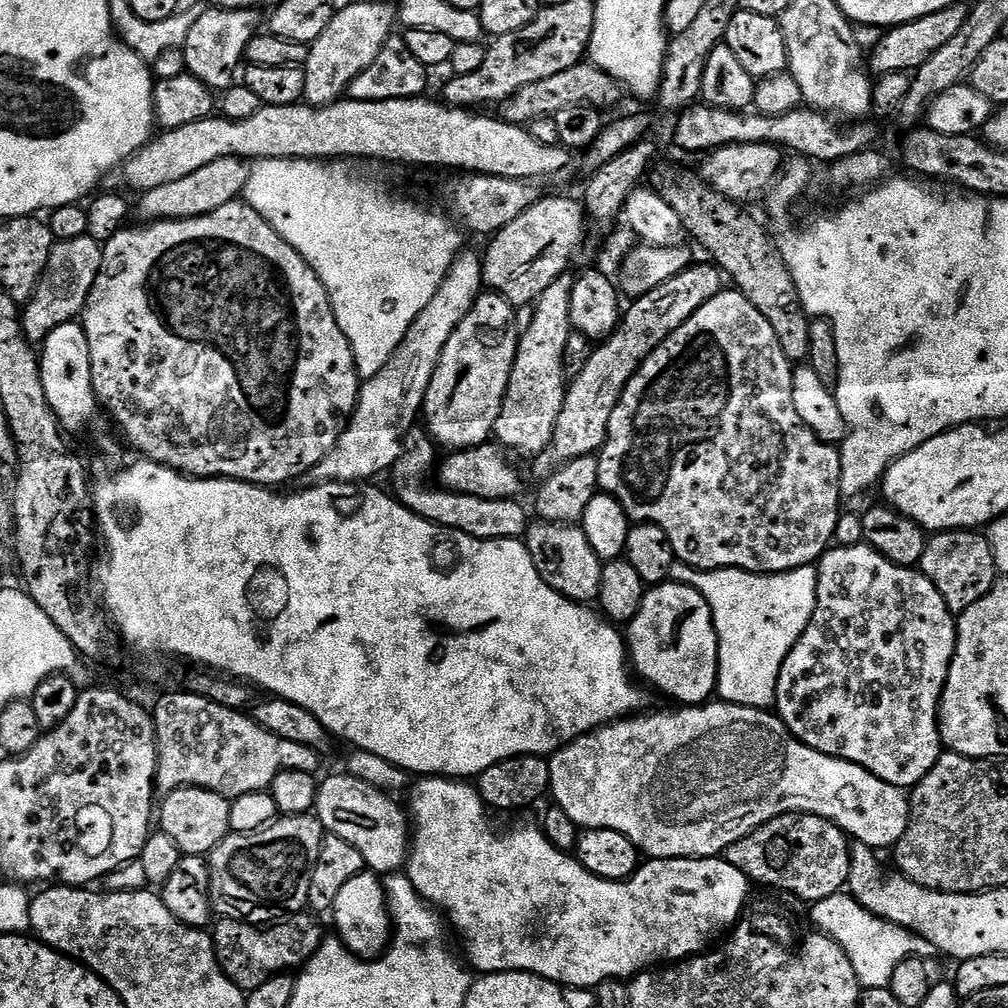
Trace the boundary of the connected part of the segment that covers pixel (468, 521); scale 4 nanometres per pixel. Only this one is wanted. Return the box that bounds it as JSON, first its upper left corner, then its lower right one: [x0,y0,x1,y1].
[390,426,530,540]

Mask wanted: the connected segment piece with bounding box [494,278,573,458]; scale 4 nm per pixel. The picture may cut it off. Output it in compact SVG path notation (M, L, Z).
M559 278L546 289L535 301L533 310L533 322L529 329L518 336L516 345L516 357L514 366L510 374L510 382L506 386L506 394L502 402L502 410L496 419L494 436L497 441L509 453L517 457L528 456L535 458L539 452L544 452L546 446L552 440L554 426L558 420L558 414L562 410L562 402L566 391L566 377L564 375L564 363L562 354L566 346L566 338L569 332L573 331L572 320L568 317L570 314L570 294L572 293L573 281L568 278Z

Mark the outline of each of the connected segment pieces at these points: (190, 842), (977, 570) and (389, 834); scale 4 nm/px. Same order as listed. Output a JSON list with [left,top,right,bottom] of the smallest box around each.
[[158,788,232,857],[919,530,998,614],[314,774,410,874]]

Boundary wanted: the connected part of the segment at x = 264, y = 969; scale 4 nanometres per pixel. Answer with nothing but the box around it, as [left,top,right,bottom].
[211,914,322,990]

